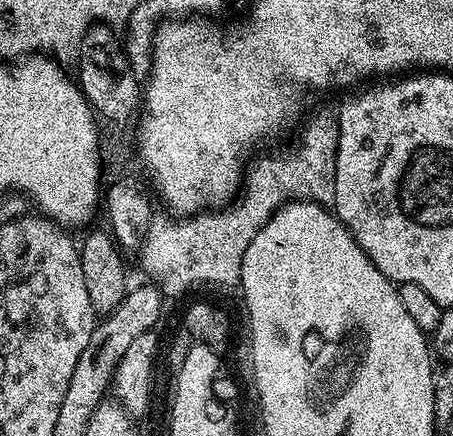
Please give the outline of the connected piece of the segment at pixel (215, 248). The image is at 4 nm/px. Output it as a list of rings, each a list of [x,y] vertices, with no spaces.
[[[320,111],[308,119],[300,140],[293,147],[280,151],[277,155],[264,155],[256,164],[247,168],[242,180],[242,190],[231,205],[223,209],[212,209],[207,213],[184,217],[184,227],[176,227],[176,217],[153,218],[150,228],[150,243],[152,239],[152,255],[144,255],[140,263],[149,280],[155,283],[167,296],[180,295],[199,283],[217,283],[220,287],[239,284],[242,257],[246,257],[246,249],[250,241],[258,234],[258,229],[270,221],[270,217],[279,207],[287,203],[295,203],[298,199],[306,199],[309,203],[335,204],[334,185],[336,184],[336,142],[340,125],[335,114]]]

